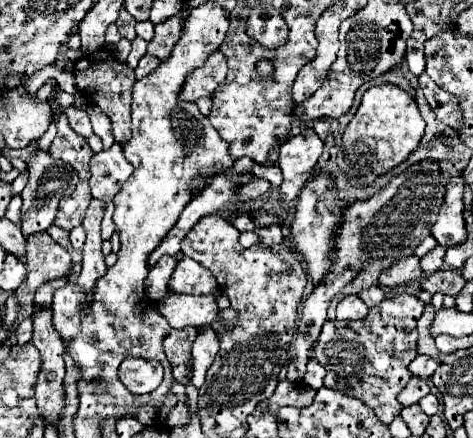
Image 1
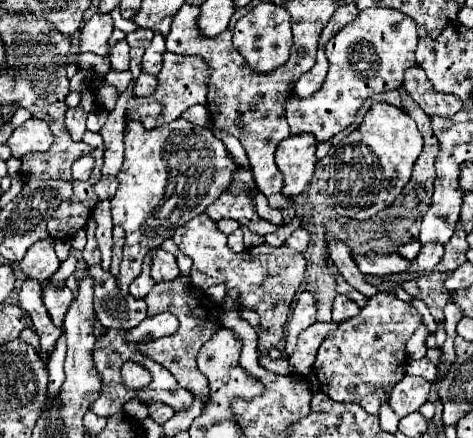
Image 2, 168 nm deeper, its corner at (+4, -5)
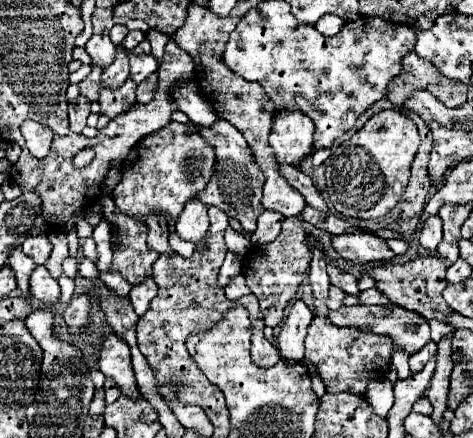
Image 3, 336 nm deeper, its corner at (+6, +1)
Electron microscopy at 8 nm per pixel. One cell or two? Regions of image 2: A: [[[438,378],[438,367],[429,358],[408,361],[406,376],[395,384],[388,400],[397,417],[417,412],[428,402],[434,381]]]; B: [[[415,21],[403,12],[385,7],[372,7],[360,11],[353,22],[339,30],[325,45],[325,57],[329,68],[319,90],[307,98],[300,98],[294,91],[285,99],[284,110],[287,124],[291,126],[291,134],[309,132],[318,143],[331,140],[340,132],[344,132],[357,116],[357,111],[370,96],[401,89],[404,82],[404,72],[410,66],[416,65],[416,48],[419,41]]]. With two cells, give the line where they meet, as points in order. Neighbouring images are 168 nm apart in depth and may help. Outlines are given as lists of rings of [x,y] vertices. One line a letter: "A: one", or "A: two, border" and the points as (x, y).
A: two, border (406, 375), (424, 377), (433, 383)
B: one

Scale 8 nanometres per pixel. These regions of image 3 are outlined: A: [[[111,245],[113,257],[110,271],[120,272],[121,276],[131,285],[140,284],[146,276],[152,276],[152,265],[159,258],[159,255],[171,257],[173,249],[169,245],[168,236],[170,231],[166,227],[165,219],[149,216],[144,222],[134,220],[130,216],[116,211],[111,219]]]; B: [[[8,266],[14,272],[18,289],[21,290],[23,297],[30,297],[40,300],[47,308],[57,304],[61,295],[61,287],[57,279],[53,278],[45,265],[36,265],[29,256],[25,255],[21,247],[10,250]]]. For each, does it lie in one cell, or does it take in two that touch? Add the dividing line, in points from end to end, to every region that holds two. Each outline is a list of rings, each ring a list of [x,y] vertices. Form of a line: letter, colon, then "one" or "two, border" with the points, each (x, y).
A: two, border (143, 223), (147, 229), (145, 242), (158, 255)
B: two, border (36, 265), (28, 282), (28, 290), (32, 294)

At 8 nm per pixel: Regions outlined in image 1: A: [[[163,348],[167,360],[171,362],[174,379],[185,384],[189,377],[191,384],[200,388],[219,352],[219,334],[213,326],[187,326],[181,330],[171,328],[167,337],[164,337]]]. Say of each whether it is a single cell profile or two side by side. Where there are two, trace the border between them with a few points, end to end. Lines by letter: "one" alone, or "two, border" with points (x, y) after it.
A: two, border (198, 328), (190, 349), (191, 363), (189, 365), (189, 376)

